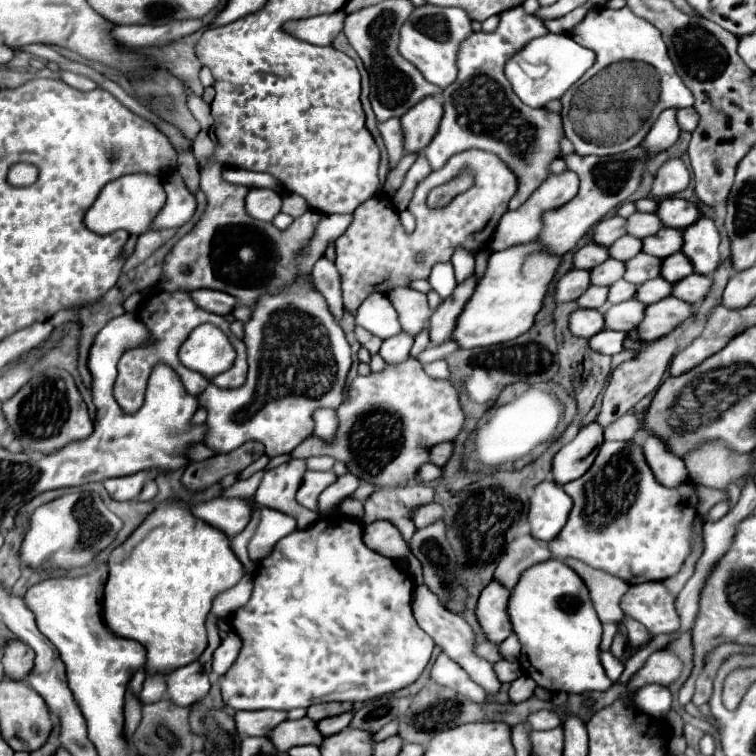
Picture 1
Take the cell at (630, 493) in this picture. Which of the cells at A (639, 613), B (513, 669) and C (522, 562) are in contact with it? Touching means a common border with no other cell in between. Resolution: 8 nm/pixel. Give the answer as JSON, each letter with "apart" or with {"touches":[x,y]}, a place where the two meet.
{"A":{"touches":[646,581]},"B":"apart","C":{"touches":[549,550]}}

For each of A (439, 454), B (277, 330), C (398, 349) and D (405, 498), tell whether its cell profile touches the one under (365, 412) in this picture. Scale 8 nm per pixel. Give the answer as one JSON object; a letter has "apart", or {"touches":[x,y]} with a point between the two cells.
{"A":{"touches":[434,445]},"B":{"touches":[301,442]},"C":{"touches":[398,362]},"D":{"touches":[397,485]}}

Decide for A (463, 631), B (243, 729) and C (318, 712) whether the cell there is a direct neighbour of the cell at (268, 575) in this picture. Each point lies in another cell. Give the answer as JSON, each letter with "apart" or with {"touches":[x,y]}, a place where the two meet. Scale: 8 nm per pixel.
{"A":{"touches":[416,619]},"B":{"touches":[246,709]},"C":{"touches":[331,701]}}

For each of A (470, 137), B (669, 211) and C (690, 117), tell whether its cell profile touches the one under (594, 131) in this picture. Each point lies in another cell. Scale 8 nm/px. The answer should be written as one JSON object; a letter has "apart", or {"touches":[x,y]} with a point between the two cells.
{"A":{"touches":[561,124]},"B":"apart","C":{"touches":[684,107]}}

